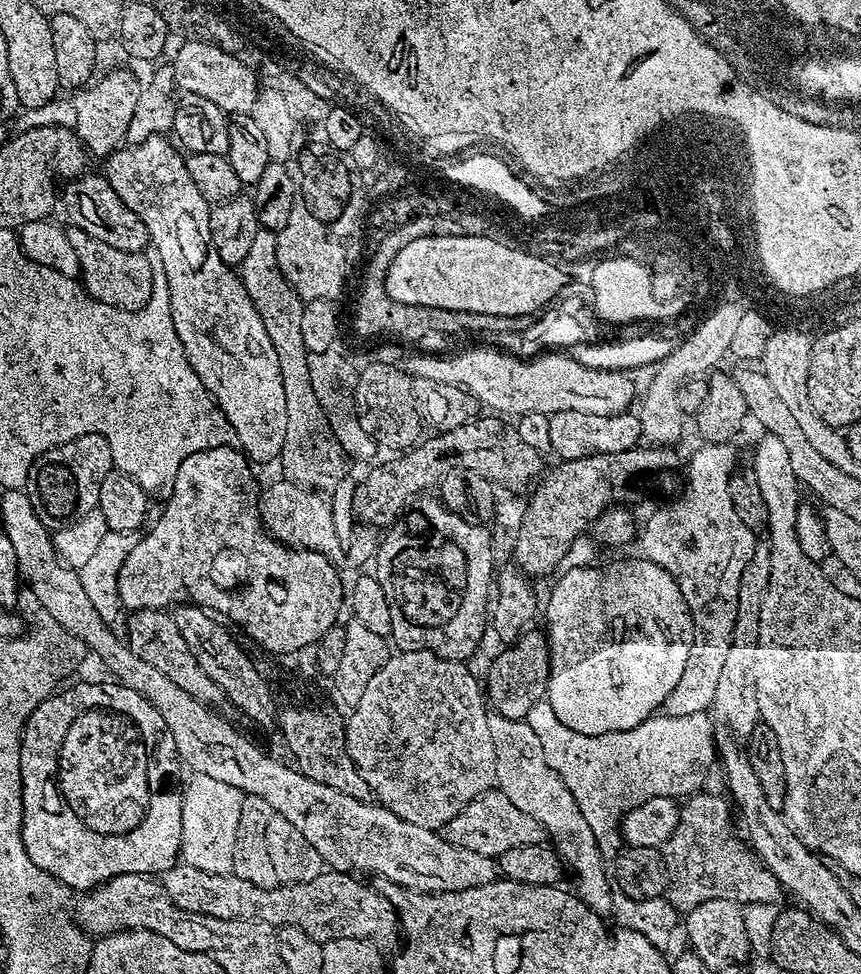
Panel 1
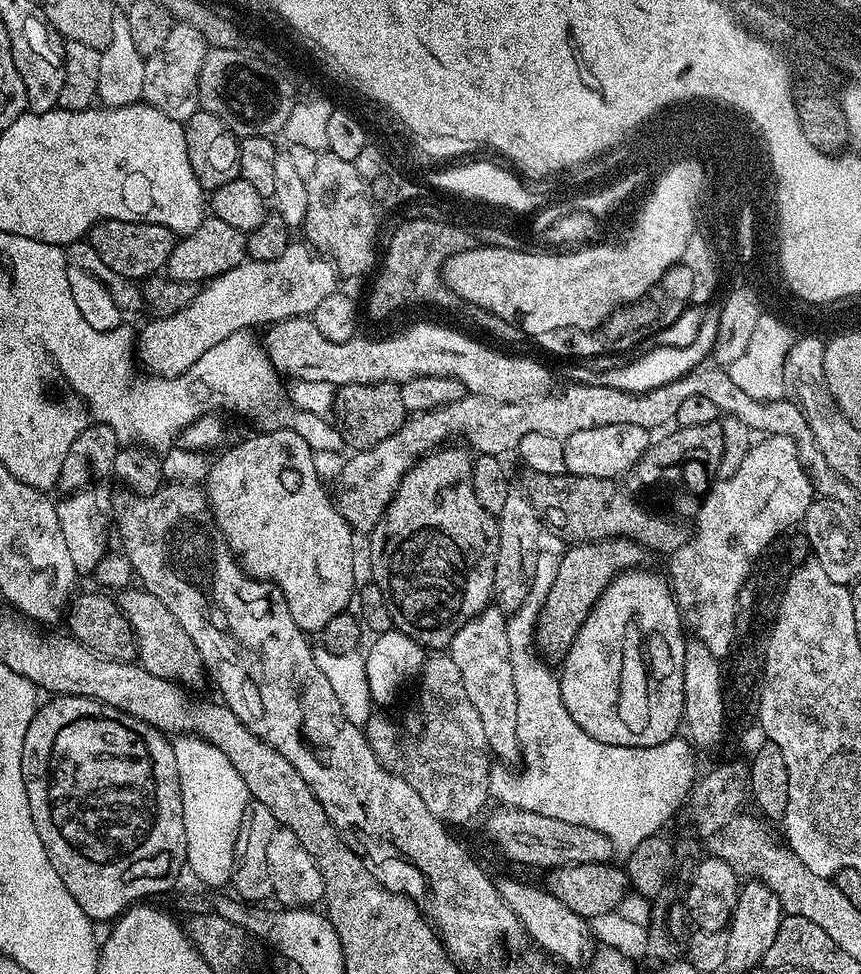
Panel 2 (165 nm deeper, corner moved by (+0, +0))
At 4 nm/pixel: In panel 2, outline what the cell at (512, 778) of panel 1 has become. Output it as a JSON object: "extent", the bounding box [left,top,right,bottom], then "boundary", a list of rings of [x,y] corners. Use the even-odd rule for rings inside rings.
{"extent":[450,606,522,762],"boundary":[[[489,606],[477,614],[473,620],[466,622],[458,634],[454,634],[450,645],[450,655],[454,666],[462,673],[462,686],[466,686],[466,695],[474,702],[474,710],[478,710],[478,718],[482,718],[482,730],[486,730],[488,751],[500,762],[519,761],[522,749],[518,742],[518,690],[514,682],[514,670],[510,662],[510,642],[508,641],[508,621],[505,613],[495,606]]]}

